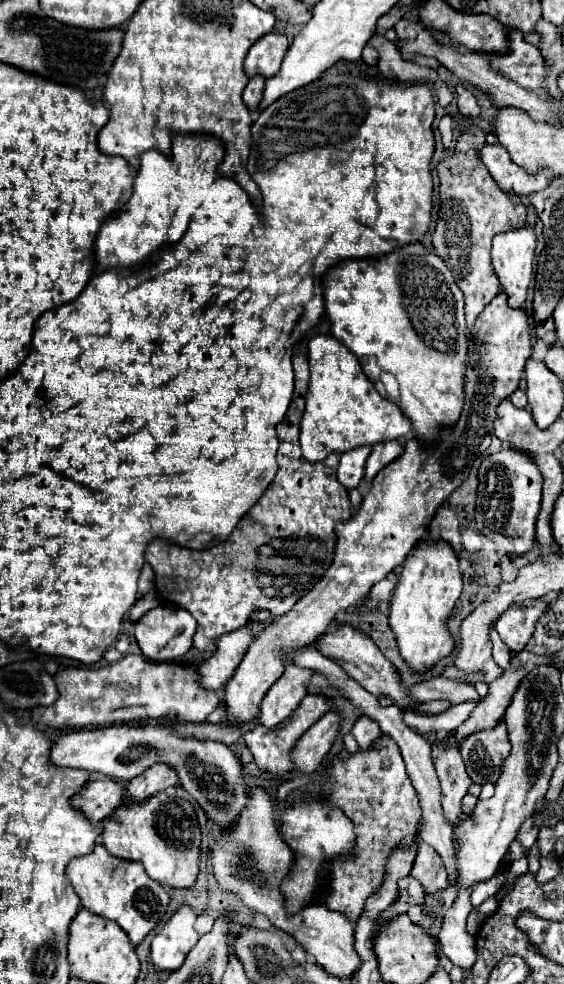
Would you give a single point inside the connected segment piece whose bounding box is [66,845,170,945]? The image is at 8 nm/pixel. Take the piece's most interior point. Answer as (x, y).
(119, 890)

